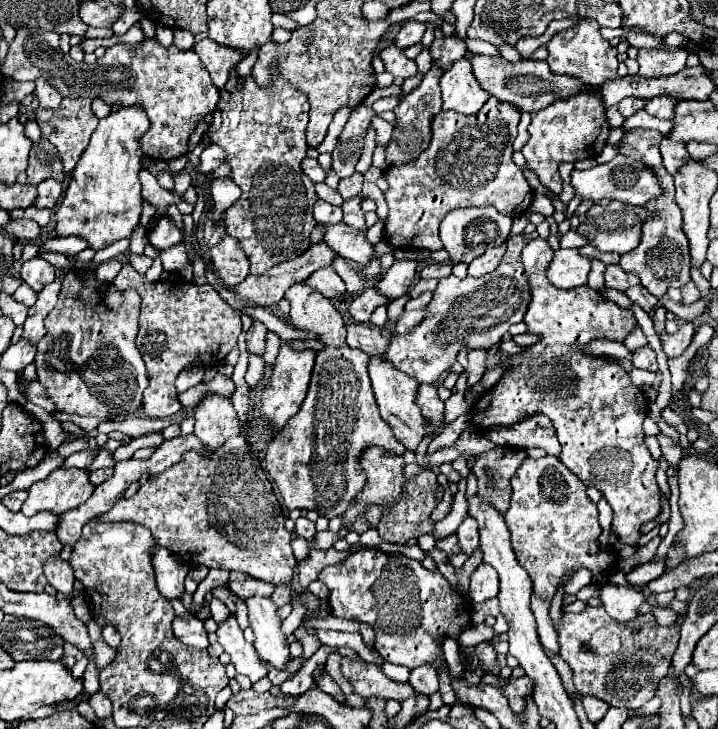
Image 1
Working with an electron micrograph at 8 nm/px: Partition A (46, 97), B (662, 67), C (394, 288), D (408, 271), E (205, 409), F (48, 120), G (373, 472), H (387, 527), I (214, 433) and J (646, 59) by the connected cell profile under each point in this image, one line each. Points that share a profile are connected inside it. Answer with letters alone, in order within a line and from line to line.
A
B J
C D
E I
F
G H

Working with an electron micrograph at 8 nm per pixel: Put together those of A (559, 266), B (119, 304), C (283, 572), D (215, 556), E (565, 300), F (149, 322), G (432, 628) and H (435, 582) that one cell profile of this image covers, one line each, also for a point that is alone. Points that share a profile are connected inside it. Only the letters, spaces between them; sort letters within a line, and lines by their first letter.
A
B
C D
E
F
G H

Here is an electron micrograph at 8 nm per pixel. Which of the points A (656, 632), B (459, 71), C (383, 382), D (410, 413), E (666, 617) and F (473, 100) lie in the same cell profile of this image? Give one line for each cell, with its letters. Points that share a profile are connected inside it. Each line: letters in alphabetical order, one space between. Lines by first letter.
A
B F
C D
E

